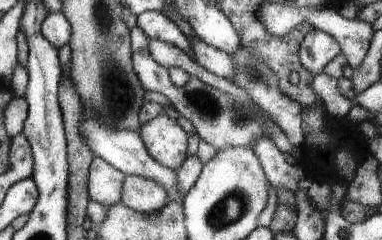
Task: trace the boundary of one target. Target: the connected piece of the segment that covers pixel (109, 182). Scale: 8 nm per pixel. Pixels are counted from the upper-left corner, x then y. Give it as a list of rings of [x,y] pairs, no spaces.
[[[95,156],[88,170],[88,193],[90,200],[101,204],[119,202],[126,175],[113,165]]]

